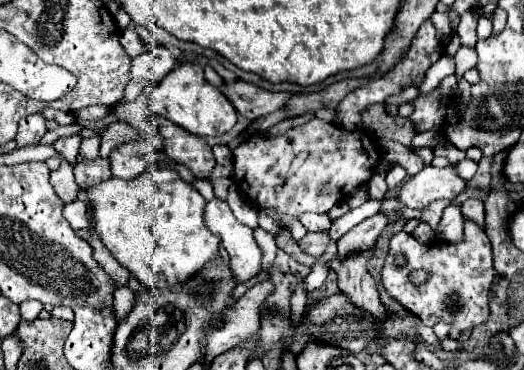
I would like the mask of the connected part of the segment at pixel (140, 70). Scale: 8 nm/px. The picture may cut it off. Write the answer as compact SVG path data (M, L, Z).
M151 47L143 55L135 57L131 65L131 83L125 87L119 103L135 101L151 81L161 81L173 71L173 67L175 57L167 47Z

